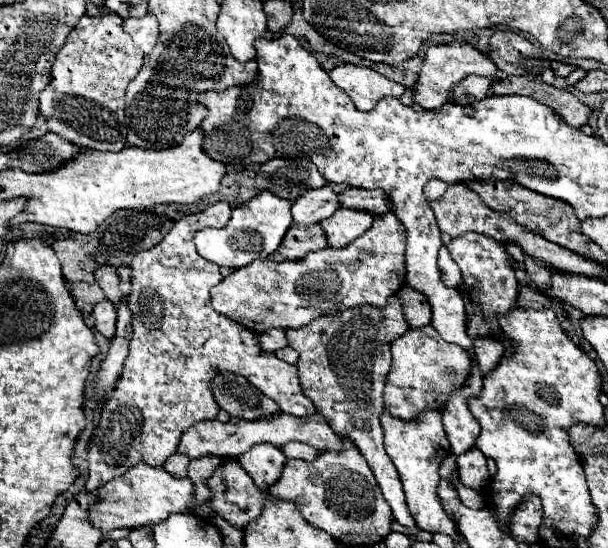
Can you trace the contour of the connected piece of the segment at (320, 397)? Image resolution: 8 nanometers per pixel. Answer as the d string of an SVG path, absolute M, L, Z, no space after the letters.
M399 292L393 294L385 308L361 306L347 308L333 316L321 316L301 328L285 330L287 342L299 352L299 382L303 394L315 404L317 412L325 416L329 426L339 436L349 436L373 470L377 484L393 510L393 518L409 532L419 532L413 524L413 516L407 510L401 480L395 464L389 460L383 448L383 432L379 416L383 410L383 384L391 368L391 342L405 334L409 324L403 314Z

